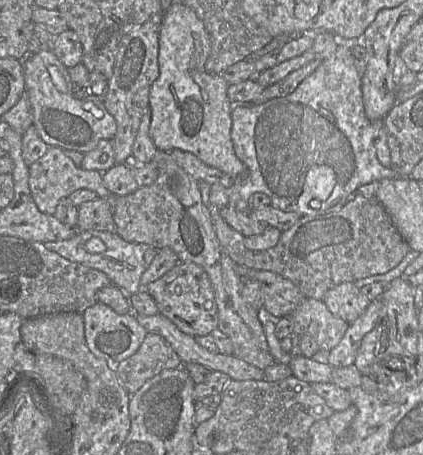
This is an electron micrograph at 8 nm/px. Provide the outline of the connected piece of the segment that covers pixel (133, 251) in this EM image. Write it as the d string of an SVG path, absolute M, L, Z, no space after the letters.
M84 231L77 232L73 237L62 241L45 242L48 250L72 262L80 263L105 273L111 283L122 289L128 296L141 290L141 277L147 269L144 254L146 245L128 242L116 232Z

